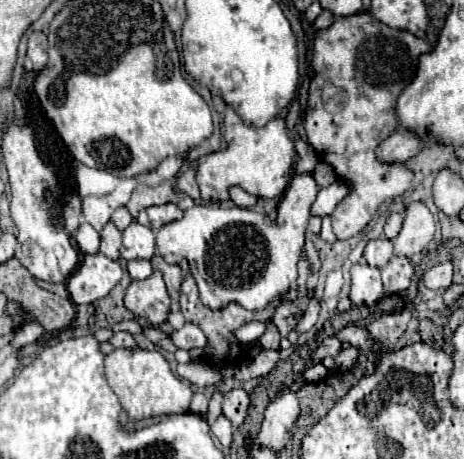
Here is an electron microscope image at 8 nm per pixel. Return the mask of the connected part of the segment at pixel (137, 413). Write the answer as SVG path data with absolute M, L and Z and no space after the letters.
M115 349L105 357L107 381L115 395L119 397L129 419L145 419L161 413L187 413L193 397L191 387L183 387L181 381L173 375L167 359L159 351L149 349Z

